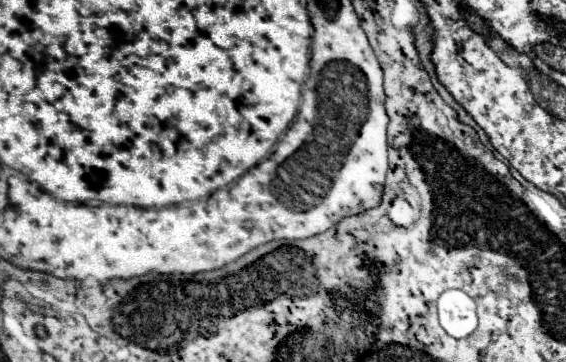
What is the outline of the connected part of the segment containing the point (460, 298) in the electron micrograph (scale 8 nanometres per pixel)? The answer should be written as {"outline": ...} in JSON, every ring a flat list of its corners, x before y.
{"outline":[[449,289,439,297,439,321,459,337,467,337,477,329,475,301,461,289]]}

